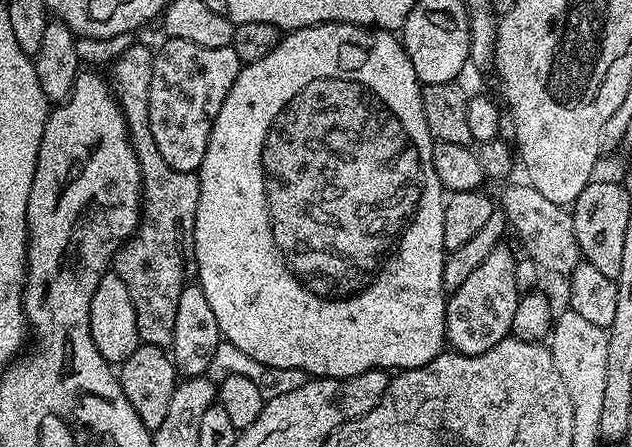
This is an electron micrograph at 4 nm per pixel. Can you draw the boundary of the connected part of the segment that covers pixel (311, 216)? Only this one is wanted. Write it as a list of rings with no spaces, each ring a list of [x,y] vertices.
[[[330,21],[327,25],[309,25],[303,29],[287,32],[279,40],[278,45],[264,55],[264,59],[256,59],[256,63],[243,65],[236,75],[236,83],[232,83],[232,91],[228,91],[228,99],[224,99],[224,107],[220,107],[220,115],[216,115],[212,135],[208,139],[208,151],[204,151],[204,163],[198,169],[200,183],[200,199],[196,207],[194,220],[194,263],[196,266],[196,281],[202,286],[212,312],[216,314],[216,323],[220,327],[223,338],[231,341],[244,355],[252,355],[256,363],[264,363],[268,367],[292,367],[304,371],[311,378],[315,377],[355,377],[364,371],[384,369],[401,371],[424,367],[432,359],[443,352],[446,345],[446,302],[448,294],[444,287],[444,263],[448,250],[444,247],[444,190],[440,179],[436,179],[436,167],[432,167],[432,147],[434,138],[428,131],[428,123],[424,119],[422,106],[422,87],[416,71],[406,54],[406,48],[393,32],[385,29],[375,29],[365,25],[343,25]]]

